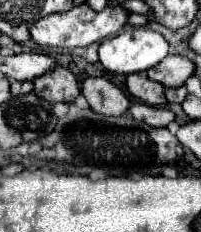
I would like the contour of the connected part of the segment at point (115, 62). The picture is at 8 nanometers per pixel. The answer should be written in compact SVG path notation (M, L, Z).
M125 29L123 33L101 41L99 61L109 73L143 73L169 55L167 41L151 29Z

